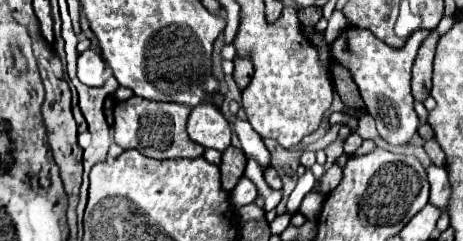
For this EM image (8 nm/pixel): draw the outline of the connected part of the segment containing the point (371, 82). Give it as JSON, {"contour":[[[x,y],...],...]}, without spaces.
{"contour":[[[346,28],[330,46],[330,56],[334,62],[346,66],[360,88],[360,96],[368,108],[368,114],[376,120],[376,128],[380,138],[384,138],[392,146],[404,146],[418,130],[418,116],[412,108],[414,96],[410,92],[410,72],[418,52],[418,46],[428,36],[428,30],[414,32],[406,46],[396,50],[388,48],[382,40],[372,36],[368,30]]]}

